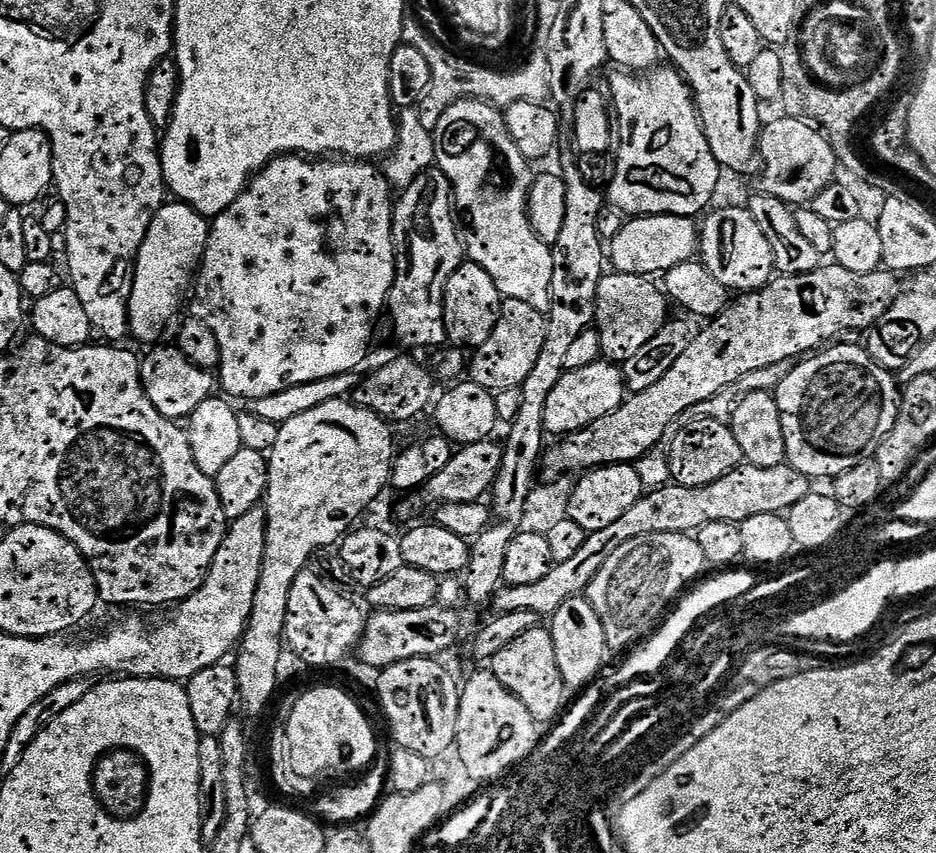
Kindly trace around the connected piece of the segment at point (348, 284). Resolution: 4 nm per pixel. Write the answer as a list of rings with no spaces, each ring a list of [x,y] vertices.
[[[300,154],[277,156],[253,175],[248,185],[244,187],[243,194],[226,211],[211,221],[208,244],[190,292],[191,315],[206,326],[210,326],[210,330],[214,330],[214,338],[218,338],[218,384],[229,392],[229,397],[237,396],[245,402],[261,400],[270,394],[290,390],[290,386],[302,386],[306,382],[330,378],[332,375],[356,372],[359,364],[367,358],[368,347],[372,344],[372,331],[376,328],[376,319],[379,316],[381,319],[385,311],[396,273],[396,247],[392,237],[394,189],[388,184],[383,171],[379,167],[376,169],[374,165],[372,162],[347,158],[308,159]]]

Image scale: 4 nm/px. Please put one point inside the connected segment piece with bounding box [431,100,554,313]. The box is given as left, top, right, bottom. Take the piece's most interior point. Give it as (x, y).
(490, 177)

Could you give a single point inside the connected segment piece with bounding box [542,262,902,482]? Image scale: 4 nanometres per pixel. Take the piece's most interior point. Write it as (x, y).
(791, 317)

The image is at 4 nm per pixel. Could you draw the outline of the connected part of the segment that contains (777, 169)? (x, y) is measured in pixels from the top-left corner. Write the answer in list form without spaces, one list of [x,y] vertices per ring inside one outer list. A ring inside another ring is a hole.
[[[785,115],[779,119],[769,124],[767,121],[760,133],[758,160],[764,163],[764,169],[760,172],[759,191],[789,206],[804,206],[837,179],[836,155],[832,143],[817,125]]]

